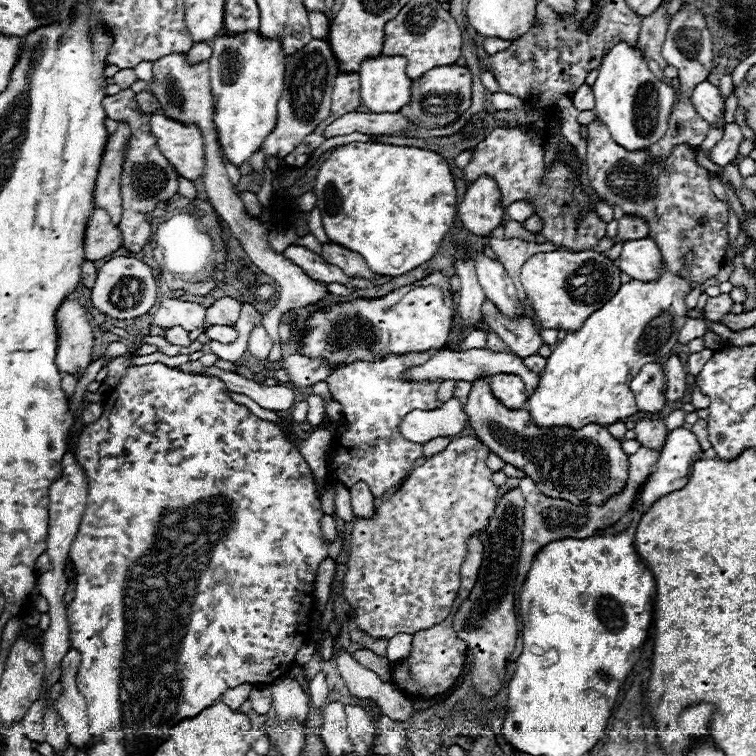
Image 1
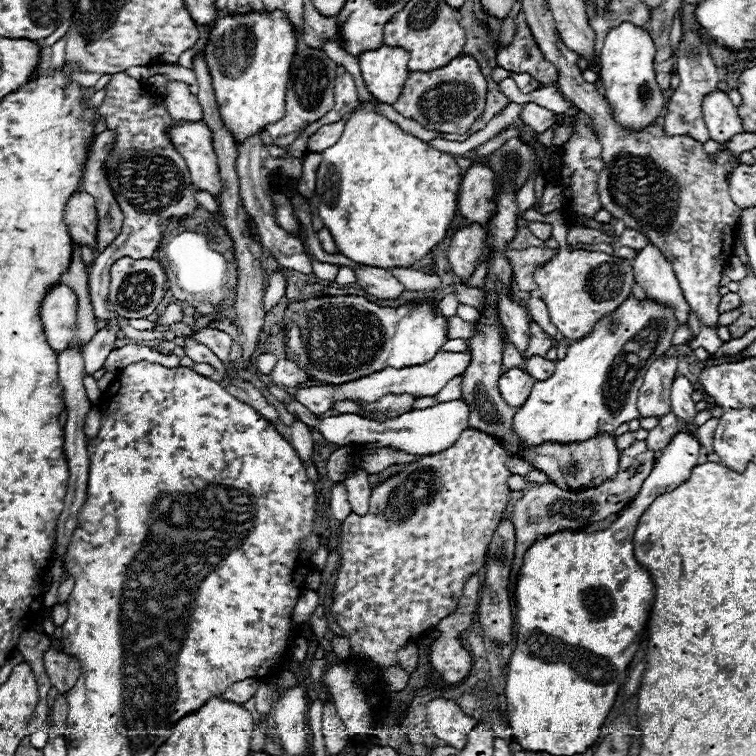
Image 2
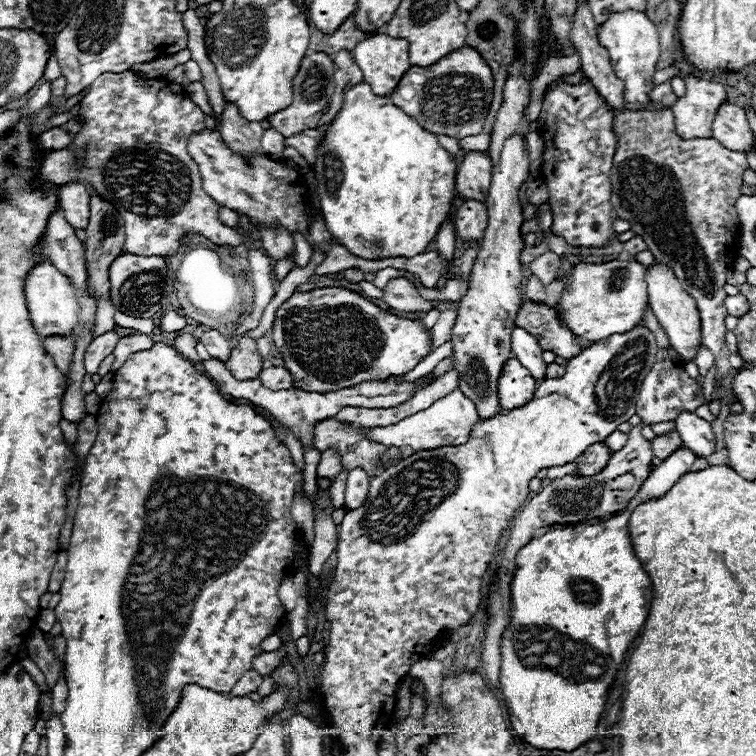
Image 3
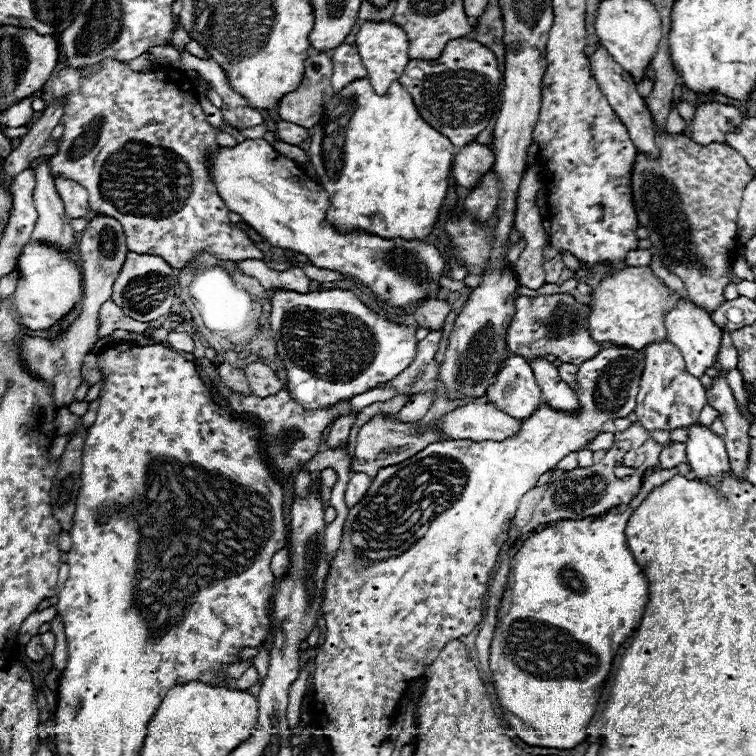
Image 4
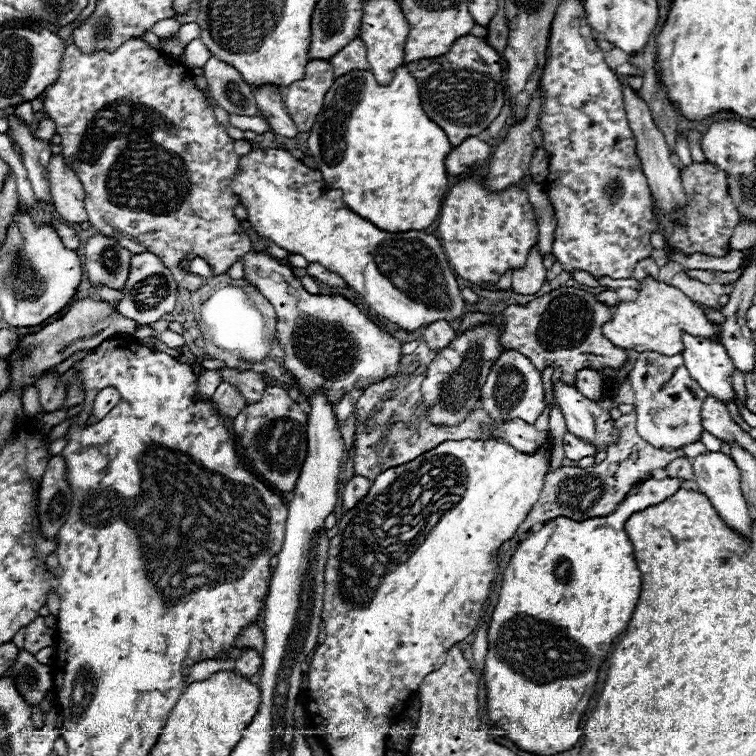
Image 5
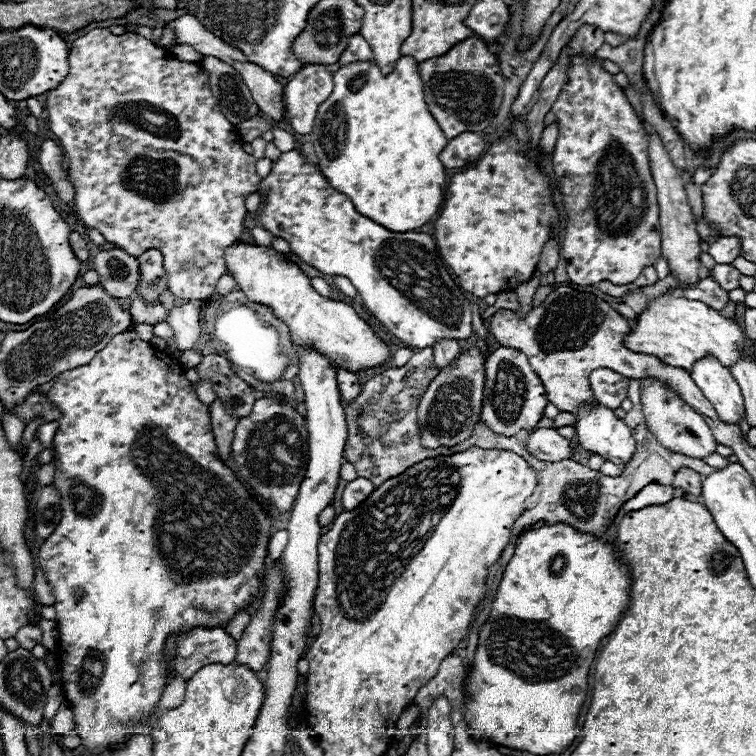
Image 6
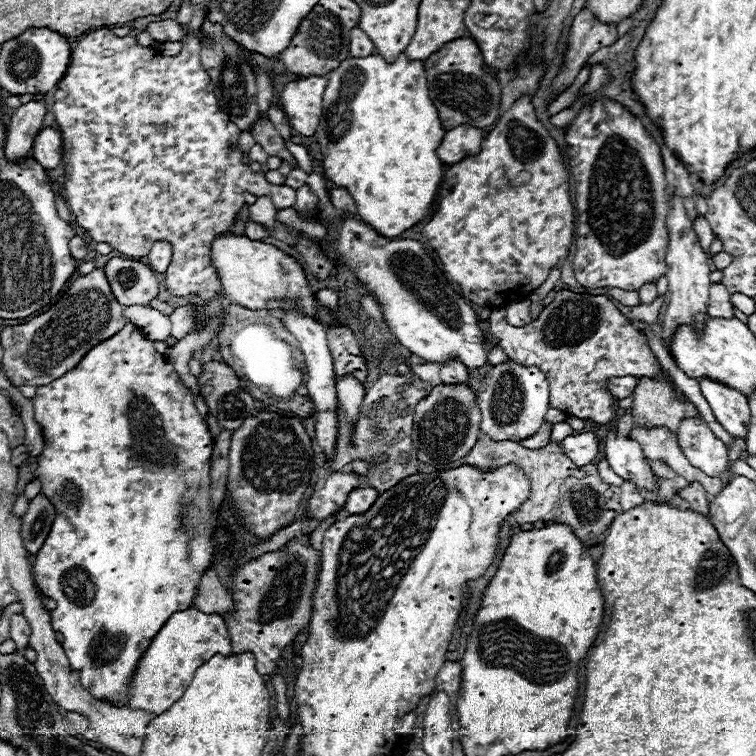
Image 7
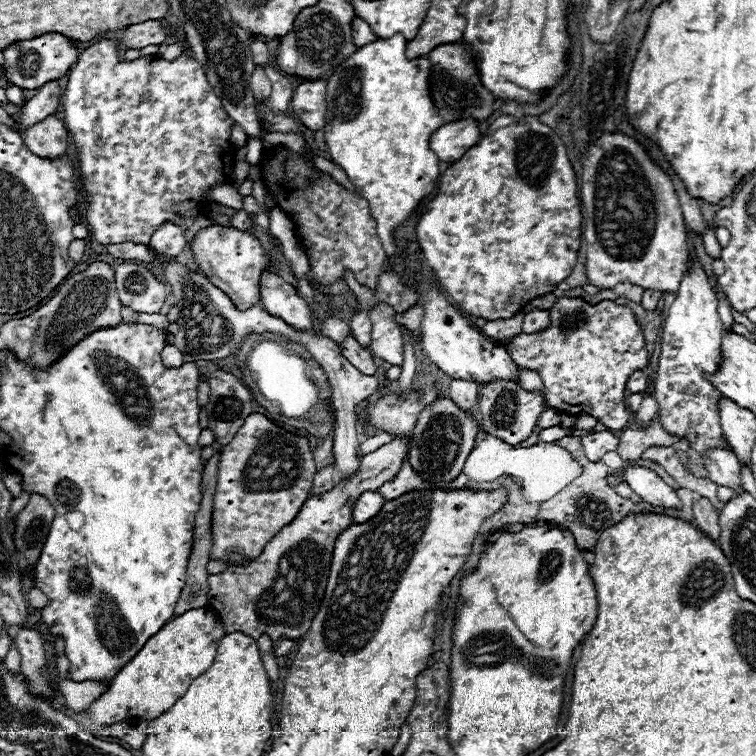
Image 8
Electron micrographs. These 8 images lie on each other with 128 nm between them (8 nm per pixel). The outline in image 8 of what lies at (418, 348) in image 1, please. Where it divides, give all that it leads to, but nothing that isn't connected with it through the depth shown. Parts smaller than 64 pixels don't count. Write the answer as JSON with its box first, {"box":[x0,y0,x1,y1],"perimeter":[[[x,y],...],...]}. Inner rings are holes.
{"box":[190,224,276,310],"perimeter":[[[220,224],[202,228],[194,236],[194,240],[190,242],[190,250],[192,250],[194,262],[204,272],[204,276],[216,288],[222,288],[222,292],[226,292],[230,296],[230,300],[236,304],[238,310],[246,310],[246,308],[254,306],[260,300],[260,292],[258,292],[260,272],[264,268],[268,268],[272,272],[276,270],[270,264],[270,260],[264,256],[262,244],[252,234],[236,230],[236,228],[220,226]]]}

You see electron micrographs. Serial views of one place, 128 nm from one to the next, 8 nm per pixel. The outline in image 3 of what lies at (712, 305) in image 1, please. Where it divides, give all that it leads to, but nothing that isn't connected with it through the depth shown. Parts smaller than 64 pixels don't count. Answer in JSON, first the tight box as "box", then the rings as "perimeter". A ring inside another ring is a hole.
{"box":[726,294,750,318],"perimeter":[[[742,294],[726,296],[726,310],[728,310],[730,316],[740,318],[740,316],[744,316],[750,310],[750,304],[748,304],[748,300]]]}

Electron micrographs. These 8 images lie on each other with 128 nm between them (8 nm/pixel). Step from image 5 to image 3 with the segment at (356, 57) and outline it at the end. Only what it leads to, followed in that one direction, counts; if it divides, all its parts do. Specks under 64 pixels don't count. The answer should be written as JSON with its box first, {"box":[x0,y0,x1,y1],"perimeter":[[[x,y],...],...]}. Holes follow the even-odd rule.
{"box":[320,50,364,124],"perimeter":[[[340,50],[336,52],[334,56],[334,84],[336,84],[336,90],[334,90],[334,96],[330,98],[330,106],[328,106],[328,112],[322,116],[320,124],[326,124],[334,118],[334,114],[342,108],[344,104],[344,94],[360,84],[364,78],[362,78],[362,70],[358,68],[354,56],[350,50]]]}

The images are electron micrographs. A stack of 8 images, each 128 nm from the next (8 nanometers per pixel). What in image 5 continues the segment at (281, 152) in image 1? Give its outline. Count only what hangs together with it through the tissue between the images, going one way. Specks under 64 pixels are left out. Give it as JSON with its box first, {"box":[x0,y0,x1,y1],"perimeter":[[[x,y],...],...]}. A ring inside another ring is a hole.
{"box":[284,60,334,132],"perimeter":[[[310,60],[302,80],[288,86],[284,94],[284,106],[294,120],[298,132],[308,132],[322,108],[324,96],[334,82],[334,72],[326,60]]]}

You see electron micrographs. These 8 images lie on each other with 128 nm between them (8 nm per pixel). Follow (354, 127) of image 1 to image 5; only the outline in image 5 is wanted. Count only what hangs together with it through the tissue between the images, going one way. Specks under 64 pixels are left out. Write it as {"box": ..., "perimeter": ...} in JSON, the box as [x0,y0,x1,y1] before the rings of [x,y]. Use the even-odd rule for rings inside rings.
{"box":[252,84,298,138],"perimeter":[[[264,84],[260,88],[252,88],[258,110],[262,112],[264,120],[270,124],[272,132],[284,138],[294,138],[298,134],[292,118],[288,116],[286,108],[284,108],[284,100],[278,92],[278,86],[274,84]]]}

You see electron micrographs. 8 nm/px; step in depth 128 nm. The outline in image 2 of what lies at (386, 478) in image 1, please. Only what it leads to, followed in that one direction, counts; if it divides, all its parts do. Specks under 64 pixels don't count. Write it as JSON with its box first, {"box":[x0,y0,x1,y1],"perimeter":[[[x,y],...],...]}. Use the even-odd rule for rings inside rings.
{"box":[360,394,414,418],"perimeter":[[[388,394],[380,402],[376,402],[376,404],[360,404],[360,406],[364,406],[366,410],[388,410],[390,418],[394,418],[394,416],[398,416],[402,412],[408,412],[412,408],[412,402],[414,402],[414,396],[408,396],[408,394],[402,394],[402,396]]]}

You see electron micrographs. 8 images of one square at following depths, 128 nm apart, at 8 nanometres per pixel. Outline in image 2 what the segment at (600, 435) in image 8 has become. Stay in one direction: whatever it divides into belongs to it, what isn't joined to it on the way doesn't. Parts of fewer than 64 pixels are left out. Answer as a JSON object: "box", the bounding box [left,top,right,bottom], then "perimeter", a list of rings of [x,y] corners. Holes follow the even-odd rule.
{"box":[286,400,470,456],"perimeter":[[[450,400],[450,402],[440,402],[430,408],[422,410],[410,410],[402,416],[396,416],[386,422],[376,422],[368,420],[356,414],[340,414],[340,416],[330,416],[330,418],[318,418],[312,412],[308,412],[302,404],[292,402],[286,406],[286,410],[294,416],[298,416],[306,426],[318,430],[328,442],[346,446],[346,444],[356,444],[364,448],[382,448],[382,446],[394,446],[398,450],[404,450],[414,456],[428,456],[428,454],[438,454],[450,446],[456,444],[460,438],[460,432],[468,428],[468,416],[470,410],[464,400]]]}

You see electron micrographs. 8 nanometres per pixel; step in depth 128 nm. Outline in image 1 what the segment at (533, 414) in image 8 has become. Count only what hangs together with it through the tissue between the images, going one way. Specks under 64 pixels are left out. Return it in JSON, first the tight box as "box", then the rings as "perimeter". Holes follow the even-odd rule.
{"box":[490,374,526,410],"perimeter":[[[494,374],[490,376],[492,394],[510,410],[524,408],[526,404],[526,388],[520,376],[514,374]]]}

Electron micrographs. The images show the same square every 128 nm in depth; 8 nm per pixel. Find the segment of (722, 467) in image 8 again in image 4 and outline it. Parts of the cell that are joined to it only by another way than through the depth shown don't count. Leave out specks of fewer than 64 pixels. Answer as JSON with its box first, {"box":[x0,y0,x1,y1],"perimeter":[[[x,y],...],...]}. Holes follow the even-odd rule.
{"box":[636,342,706,432],"perimeter":[[[670,342],[652,344],[646,348],[644,370],[640,378],[640,392],[636,398],[636,416],[644,430],[666,430],[672,432],[676,428],[688,428],[690,424],[698,424],[698,414],[706,406],[706,390],[698,378],[686,372],[684,358]]]}

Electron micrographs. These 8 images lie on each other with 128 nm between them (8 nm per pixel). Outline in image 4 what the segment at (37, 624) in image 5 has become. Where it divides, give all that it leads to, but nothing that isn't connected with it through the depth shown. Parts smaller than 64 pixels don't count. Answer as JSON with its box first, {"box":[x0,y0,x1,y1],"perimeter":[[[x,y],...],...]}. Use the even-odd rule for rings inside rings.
{"box":[26,636,44,662],"perimeter":[[[32,636],[30,638],[30,642],[26,644],[26,656],[30,660],[36,660],[36,662],[40,662],[44,658],[44,648],[40,644],[40,636]]]}

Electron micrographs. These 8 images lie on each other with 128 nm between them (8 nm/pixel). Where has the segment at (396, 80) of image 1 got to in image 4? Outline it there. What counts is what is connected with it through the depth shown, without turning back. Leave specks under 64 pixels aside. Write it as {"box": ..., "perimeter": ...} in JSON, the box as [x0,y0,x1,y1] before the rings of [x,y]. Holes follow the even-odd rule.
{"box":[356,20,410,96],"perimeter":[[[366,20],[356,34],[356,46],[360,52],[362,64],[368,70],[368,80],[370,80],[374,92],[384,96],[388,92],[388,86],[402,76],[406,64],[410,62],[406,32],[402,32],[402,28],[398,28],[398,24],[394,24],[392,20],[382,20],[382,22]]]}

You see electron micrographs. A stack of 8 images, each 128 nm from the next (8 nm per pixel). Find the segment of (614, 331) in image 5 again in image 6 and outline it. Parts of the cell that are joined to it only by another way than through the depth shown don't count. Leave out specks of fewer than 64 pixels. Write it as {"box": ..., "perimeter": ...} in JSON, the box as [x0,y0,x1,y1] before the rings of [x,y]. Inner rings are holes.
{"box":[624,294,752,372],"perimeter":[[[666,294],[664,298],[654,300],[638,318],[634,332],[624,340],[626,348],[634,352],[654,354],[664,364],[670,364],[674,368],[684,368],[686,372],[692,372],[692,366],[696,360],[704,356],[714,356],[722,366],[732,368],[742,356],[742,346],[752,346],[752,340],[746,338],[744,330],[730,318],[720,316],[716,310],[706,306],[698,300],[686,300],[676,298],[672,294]]]}

